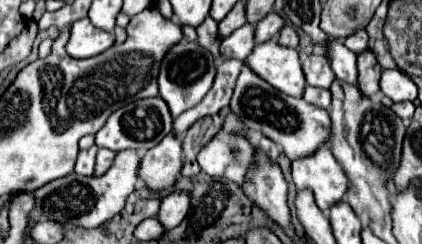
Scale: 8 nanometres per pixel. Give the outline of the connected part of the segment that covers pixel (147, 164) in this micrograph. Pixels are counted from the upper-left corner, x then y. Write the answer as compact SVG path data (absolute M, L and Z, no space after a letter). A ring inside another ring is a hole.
M174 135L164 137L156 147L148 149L140 161L138 177L150 191L162 191L172 187L184 165L182 143Z

